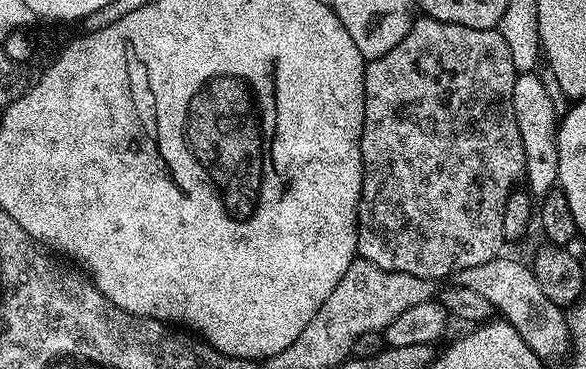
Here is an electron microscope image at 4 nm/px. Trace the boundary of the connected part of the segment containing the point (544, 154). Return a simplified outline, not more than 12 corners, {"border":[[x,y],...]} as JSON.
{"border":[[540,73],[518,74],[515,124],[530,195],[557,186],[559,112]]}

